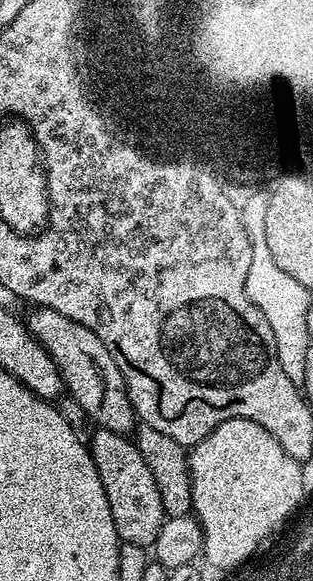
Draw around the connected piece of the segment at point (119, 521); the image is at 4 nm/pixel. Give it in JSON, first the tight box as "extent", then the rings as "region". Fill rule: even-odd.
{"extent":[88,428,167,547],"region":[[[99,428],[94,432],[88,438],[90,458],[96,464],[96,472],[100,472],[100,484],[104,484],[104,496],[108,496],[108,508],[112,508],[119,539],[128,544],[153,547],[167,517],[164,504],[160,504],[160,488],[156,488],[156,479],[152,477],[148,463],[129,437]]]}

